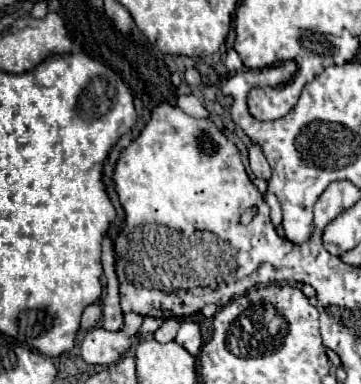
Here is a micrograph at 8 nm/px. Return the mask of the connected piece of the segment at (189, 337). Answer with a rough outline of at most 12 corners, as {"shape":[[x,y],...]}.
{"shape":[[183,321],[175,341],[191,355],[201,351],[199,325]]}

